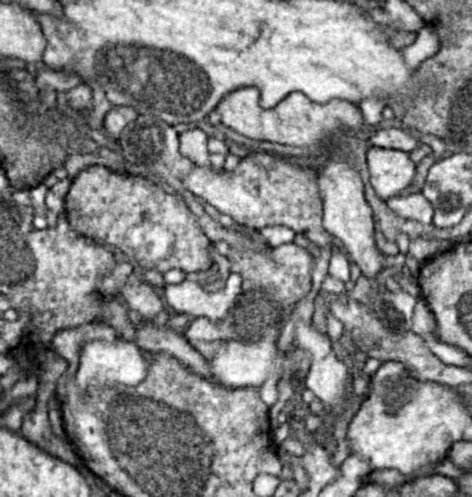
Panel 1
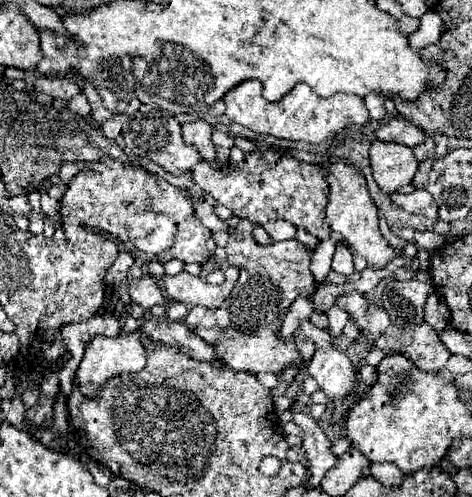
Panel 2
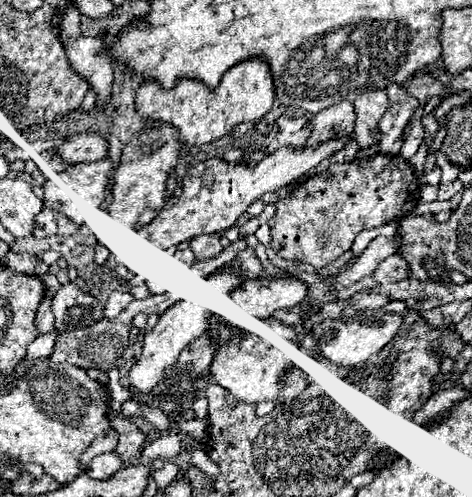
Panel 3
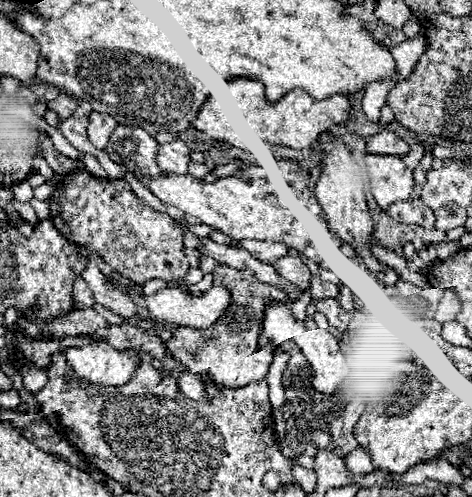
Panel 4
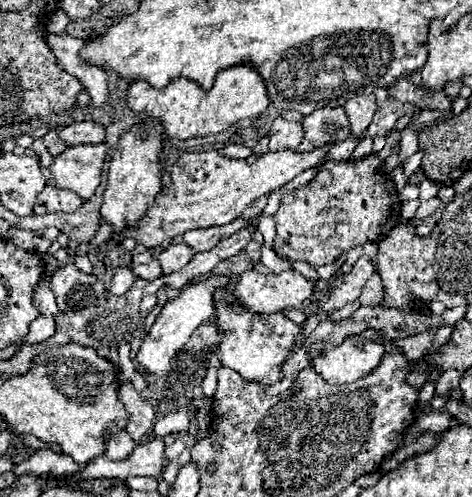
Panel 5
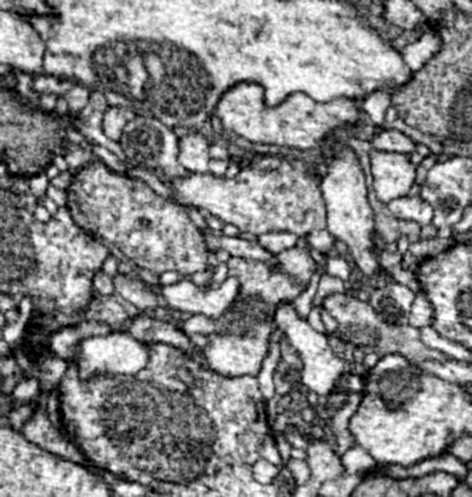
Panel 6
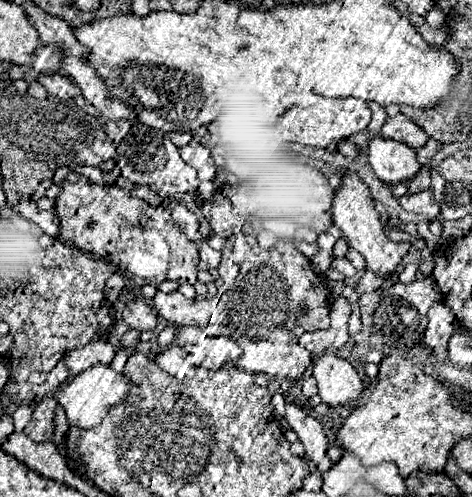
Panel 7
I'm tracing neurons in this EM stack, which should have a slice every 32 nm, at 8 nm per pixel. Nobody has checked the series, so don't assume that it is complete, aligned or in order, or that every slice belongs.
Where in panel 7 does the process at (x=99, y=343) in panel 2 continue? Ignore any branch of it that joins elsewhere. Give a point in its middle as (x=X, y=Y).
(x=90, y=395)

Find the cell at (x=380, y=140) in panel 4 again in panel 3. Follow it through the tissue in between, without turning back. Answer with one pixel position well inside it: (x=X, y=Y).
(x=81, y=149)

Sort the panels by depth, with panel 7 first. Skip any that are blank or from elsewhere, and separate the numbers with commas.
7, 2, 1, 6, 4, 5, 3

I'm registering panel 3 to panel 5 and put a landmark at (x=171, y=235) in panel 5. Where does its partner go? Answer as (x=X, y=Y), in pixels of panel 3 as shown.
(x=179, y=240)

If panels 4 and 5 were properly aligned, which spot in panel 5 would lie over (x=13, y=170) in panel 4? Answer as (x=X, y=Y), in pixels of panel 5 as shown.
(x=439, y=171)

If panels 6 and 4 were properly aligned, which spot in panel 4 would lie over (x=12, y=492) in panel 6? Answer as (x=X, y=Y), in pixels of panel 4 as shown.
(x=10, y=493)

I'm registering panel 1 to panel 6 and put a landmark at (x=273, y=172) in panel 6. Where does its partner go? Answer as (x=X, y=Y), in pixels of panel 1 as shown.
(x=267, y=166)

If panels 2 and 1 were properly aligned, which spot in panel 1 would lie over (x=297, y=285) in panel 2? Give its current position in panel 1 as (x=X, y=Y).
(x=297, y=290)

